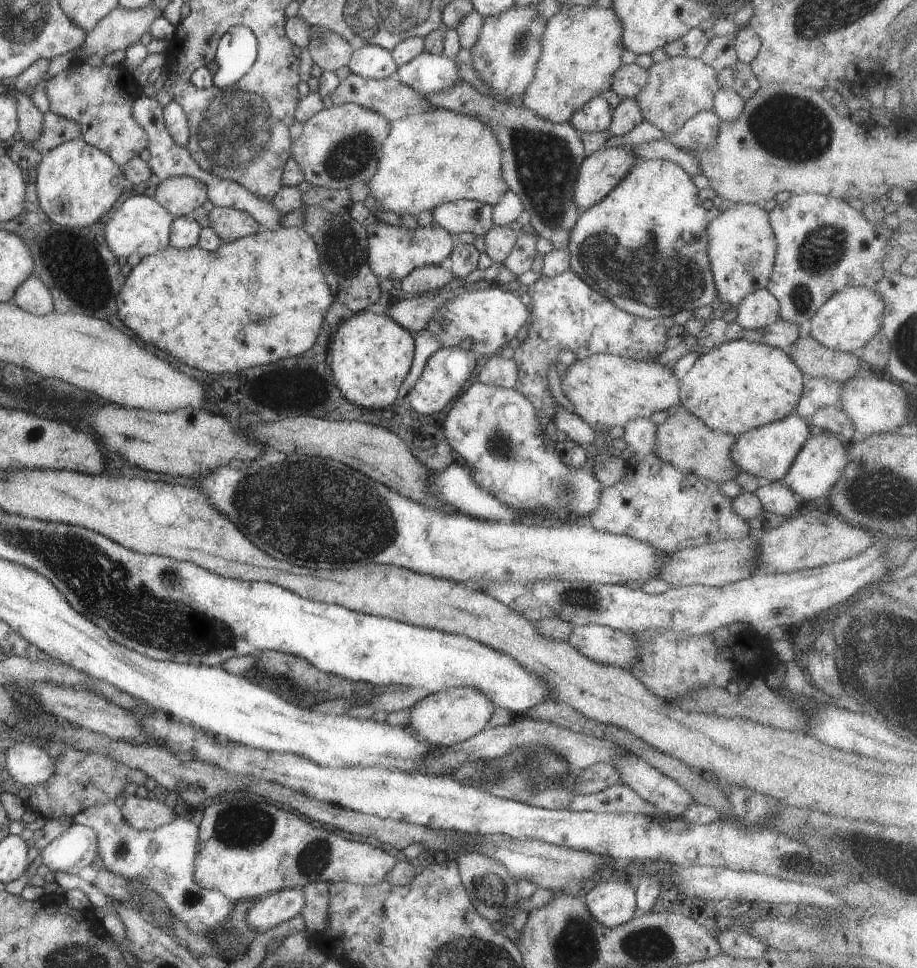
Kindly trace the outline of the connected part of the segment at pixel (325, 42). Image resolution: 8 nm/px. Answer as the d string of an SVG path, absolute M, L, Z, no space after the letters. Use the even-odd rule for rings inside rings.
M311 25L309 30L308 52L323 71L336 71L349 64L353 46L343 36L330 29Z

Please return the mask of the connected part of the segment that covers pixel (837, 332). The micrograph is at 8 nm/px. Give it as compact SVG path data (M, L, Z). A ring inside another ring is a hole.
M851 287L835 292L811 318L808 336L824 347L837 351L859 352L863 346L878 333L883 321L885 304L882 297L872 288Z

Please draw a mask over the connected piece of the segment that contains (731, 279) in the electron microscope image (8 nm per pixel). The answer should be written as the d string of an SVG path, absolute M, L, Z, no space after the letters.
M733 203L725 205L707 225L707 253L717 296L733 306L747 295L766 289L772 274L777 240L769 219L769 212L760 204Z

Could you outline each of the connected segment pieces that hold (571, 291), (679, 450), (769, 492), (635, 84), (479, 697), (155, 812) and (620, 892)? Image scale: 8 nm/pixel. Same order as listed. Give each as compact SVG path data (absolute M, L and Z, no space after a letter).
M571 268L555 277L542 275L524 290L532 298L532 322L528 336L514 350L513 360L520 373L515 389L534 405L542 432L559 407L548 389L546 370L548 364L557 363L556 357L561 350L572 350L577 360L598 353L654 360L666 350L666 342L670 339L666 334L674 326L672 317L645 319L620 310L610 299L588 286Z
M686 409L668 415L668 418L657 425L655 434L654 454L664 463L673 464L677 469L691 475L717 483L735 480L740 470L731 459L730 451L736 437L708 428L697 416Z
M778 481L767 482L753 493L760 499L764 510L780 514L780 516L790 514L798 506L798 496L795 492Z
M623 63L615 72L610 92L624 99L637 98L640 91L648 84L649 74L647 69L638 63Z
M454 687L430 693L411 706L409 723L405 726L417 733L420 739L426 739L432 745L447 747L478 734L494 712L494 703L473 687Z
M132 790L119 803L125 820L135 829L154 830L178 817L162 802L138 797Z
M612 877L586 893L585 905L602 926L614 928L638 913L637 889L628 879Z

